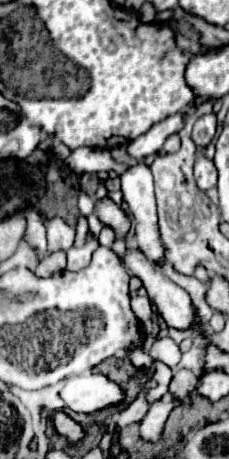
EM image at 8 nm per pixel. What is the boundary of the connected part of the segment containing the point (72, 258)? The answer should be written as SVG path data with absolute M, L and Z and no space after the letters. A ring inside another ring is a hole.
M89 230L83 247L72 247L67 251L67 264L65 269L69 271L78 271L88 266L91 262L93 252L98 247L98 239L95 239L93 233Z

